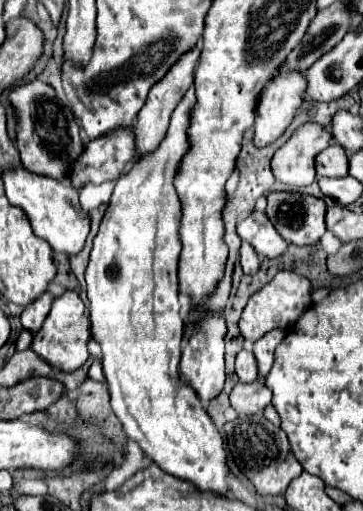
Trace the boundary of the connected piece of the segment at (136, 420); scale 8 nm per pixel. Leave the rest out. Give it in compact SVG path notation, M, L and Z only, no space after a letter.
M195 89L185 93L183 101L177 105L169 131L157 151L149 153L137 161L131 171L117 181L111 203L101 221L99 233L93 239L93 249L89 265L85 271L87 297L91 303L91 331L93 339L103 351L103 373L109 383L111 407L123 425L129 439L145 451L145 455L159 465L165 473L191 483L199 493L229 495L227 485L227 453L223 449L223 439L213 425L207 411L203 411L199 397L193 389L183 385L179 379L179 357L183 341L183 321L179 315L177 301L177 261L181 251L179 241L179 221L181 221L181 201L173 187L173 175L177 173L183 153L187 153L187 125L189 111L195 105Z

